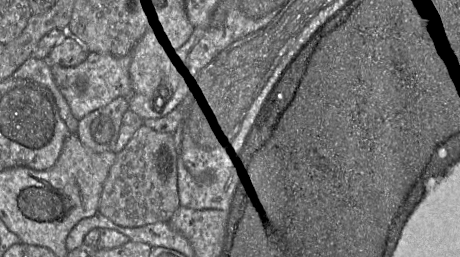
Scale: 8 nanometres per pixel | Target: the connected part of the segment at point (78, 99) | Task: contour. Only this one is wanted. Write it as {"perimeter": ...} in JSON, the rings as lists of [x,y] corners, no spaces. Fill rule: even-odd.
{"perimeter":[[[89,53],[86,60],[77,66],[51,66],[51,73],[73,116],[79,121],[118,97],[129,98],[134,94],[129,74],[131,60],[131,54],[113,57],[107,54]]]}

